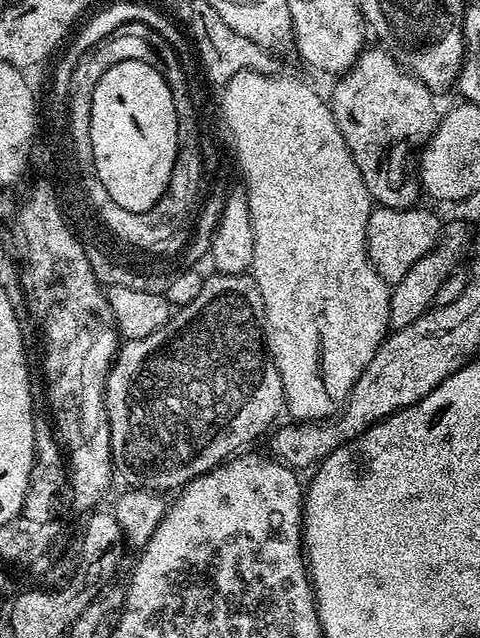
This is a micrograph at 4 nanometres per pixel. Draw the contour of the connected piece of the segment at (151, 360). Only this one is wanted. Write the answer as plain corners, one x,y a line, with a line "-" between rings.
217,272
211,273
212,276
207,275
202,282
199,295
196,296
195,300
189,302
188,305
179,307
172,315
171,319
156,332
150,333
148,337
144,338
132,338
127,339
120,347
115,357
114,365
111,366
110,374
106,379
106,411
109,413
109,424
110,424
110,443
112,444
114,467
119,479
121,478
126,482
124,483
131,489
140,490
151,490
154,493
166,494
168,490
174,490
180,486
185,487
189,485
189,482
194,478
198,478
202,474
206,474
208,471
219,466
226,459
229,459
232,455
235,455
238,451
241,451
244,445
250,443
256,439
260,434
267,433
266,428
279,416
280,412
283,413
285,409
285,394
283,392
283,381
280,380
279,370
276,369
273,362
273,358
270,357
269,351
265,346
265,325
266,325
266,309
264,308
263,302
258,302
260,297
259,286
256,284
253,275
249,273
244,274
219,274

